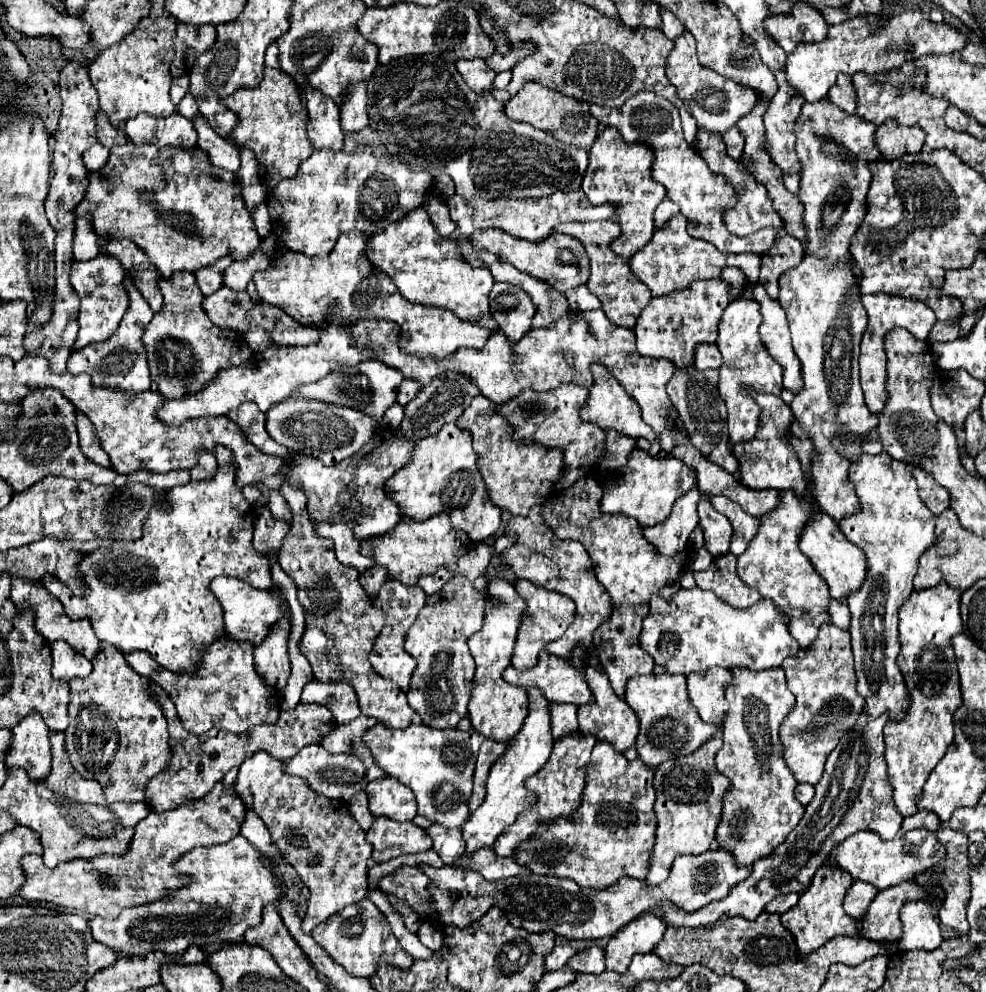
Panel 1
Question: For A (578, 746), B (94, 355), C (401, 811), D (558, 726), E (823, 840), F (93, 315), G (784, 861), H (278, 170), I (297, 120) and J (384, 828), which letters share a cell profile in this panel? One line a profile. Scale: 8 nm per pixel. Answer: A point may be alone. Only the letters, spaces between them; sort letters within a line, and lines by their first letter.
A
B
C
D
E G
F
H I
J

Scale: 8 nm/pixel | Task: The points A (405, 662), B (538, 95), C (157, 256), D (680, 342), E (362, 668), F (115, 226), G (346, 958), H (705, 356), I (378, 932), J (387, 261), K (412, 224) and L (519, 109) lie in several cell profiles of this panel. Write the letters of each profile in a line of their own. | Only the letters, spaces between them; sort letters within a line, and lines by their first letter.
A
B L
C F
D
E
G I
H
J K

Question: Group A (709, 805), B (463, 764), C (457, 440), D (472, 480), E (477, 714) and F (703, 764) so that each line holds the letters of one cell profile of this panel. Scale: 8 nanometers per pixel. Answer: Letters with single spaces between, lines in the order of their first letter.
A F
B
C D
E

